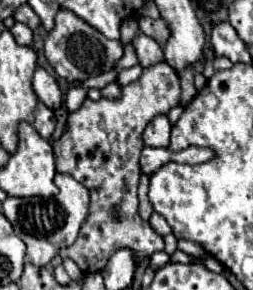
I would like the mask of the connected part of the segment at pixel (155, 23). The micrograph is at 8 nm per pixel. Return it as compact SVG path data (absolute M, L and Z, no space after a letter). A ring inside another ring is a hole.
M140 17L138 21L138 27L144 35L152 37L154 41L158 41L160 45L164 45L164 39L170 37L170 29L166 25L166 21L160 17L160 19L150 19L150 17Z

